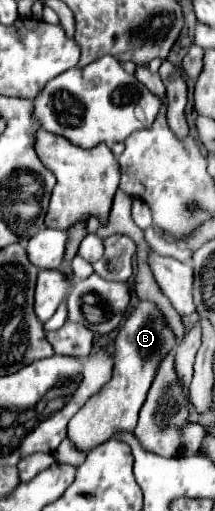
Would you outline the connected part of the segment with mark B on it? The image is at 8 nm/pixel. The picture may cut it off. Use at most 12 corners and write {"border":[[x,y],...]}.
{"border":[[139,300],[117,332],[111,380],[69,422],[87,452],[135,430],[177,338]]}

